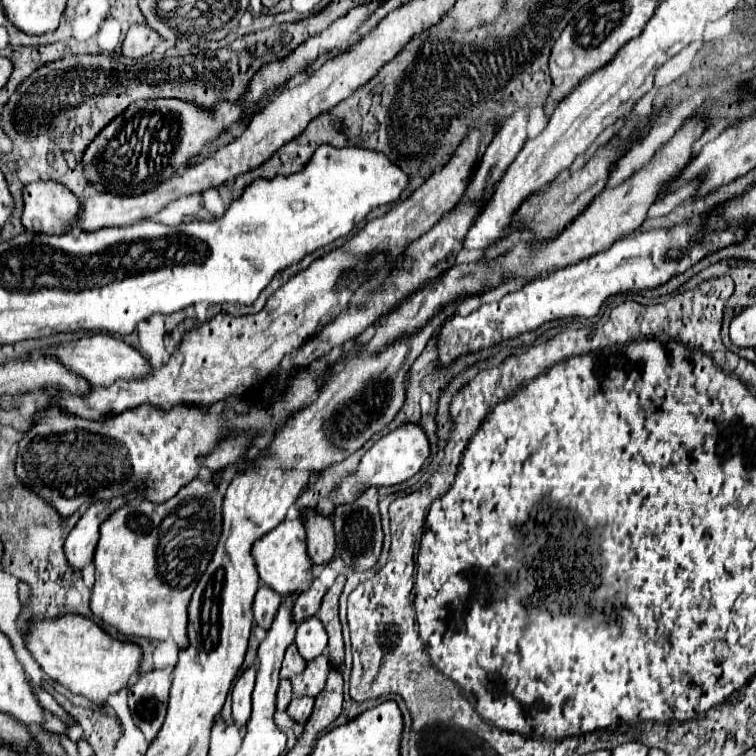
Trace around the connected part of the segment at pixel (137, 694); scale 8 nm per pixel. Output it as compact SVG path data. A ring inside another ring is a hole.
M174 668L146 672L140 678L136 678L136 682L130 686L128 696L130 696L132 718L134 718L134 724L144 732L148 742L156 738L166 718L172 670Z

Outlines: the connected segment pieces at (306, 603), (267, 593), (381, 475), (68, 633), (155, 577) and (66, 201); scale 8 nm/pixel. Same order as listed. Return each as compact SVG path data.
M316 578L308 590L308 594L300 594L300 598L296 598L296 604L292 608L292 618L296 624L300 624L302 620L314 616L322 604L322 598L326 594L326 588L322 586L322 582Z
M268 586L260 588L256 592L252 612L254 612L254 622L262 628L268 630L272 626L272 620L280 608L280 596L274 590L268 590Z
M404 424L398 430L386 434L384 438L380 438L360 460L356 472L348 474L346 478L340 480L340 484L334 488L336 496L322 496L319 499L315 509L322 516L332 516L334 510L342 504L350 504L354 502L364 490L368 490L370 486L394 486L394 484L402 484L406 480L410 480L424 464L424 460L430 456L430 444L426 434L422 432L422 428L418 424Z
M78 614L36 620L22 638L26 650L32 654L32 658L40 664L50 680L62 684L74 694L86 696L100 706L110 694L126 688L140 666L140 646L112 638L92 620Z
M194 478L192 482L188 482L188 486L184 486L184 490L180 490L180 494L176 494L176 498L172 498L172 506L158 506L154 502L148 502L146 498L134 500L128 506L122 506L120 510L116 510L102 526L100 526L100 542L96 546L96 554L94 554L94 564L96 564L96 582L92 588L92 598L90 598L90 610L94 612L94 616L98 616L104 624L116 628L122 634L128 636L140 636L140 638L148 638L148 640L166 640L166 638L174 638L174 642L178 644L178 648L188 648L188 634L186 634L186 626L188 626L188 602L190 596L196 588L196 584L200 582L202 574L206 572L208 564L212 562L212 554L216 550L216 544L220 540L222 534L222 500L224 494L218 492L218 486L212 480L200 480Z
M36 180L22 192L22 226L30 234L70 230L80 212L80 200L56 180Z

